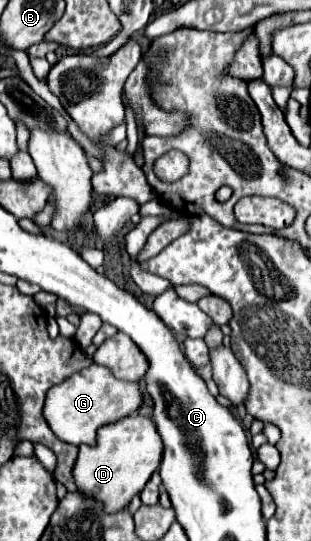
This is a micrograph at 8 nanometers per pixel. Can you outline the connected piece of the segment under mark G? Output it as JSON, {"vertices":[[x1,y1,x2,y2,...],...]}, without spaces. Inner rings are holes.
{"vertices":[[90,364,88,368,72,374,62,384,54,384,44,402,44,418,56,436,66,444,96,444,96,432,100,426,118,422,120,418,126,418,128,414,136,412,140,406,140,390,138,382,122,382,112,376,110,370,106,370,100,364]]}

